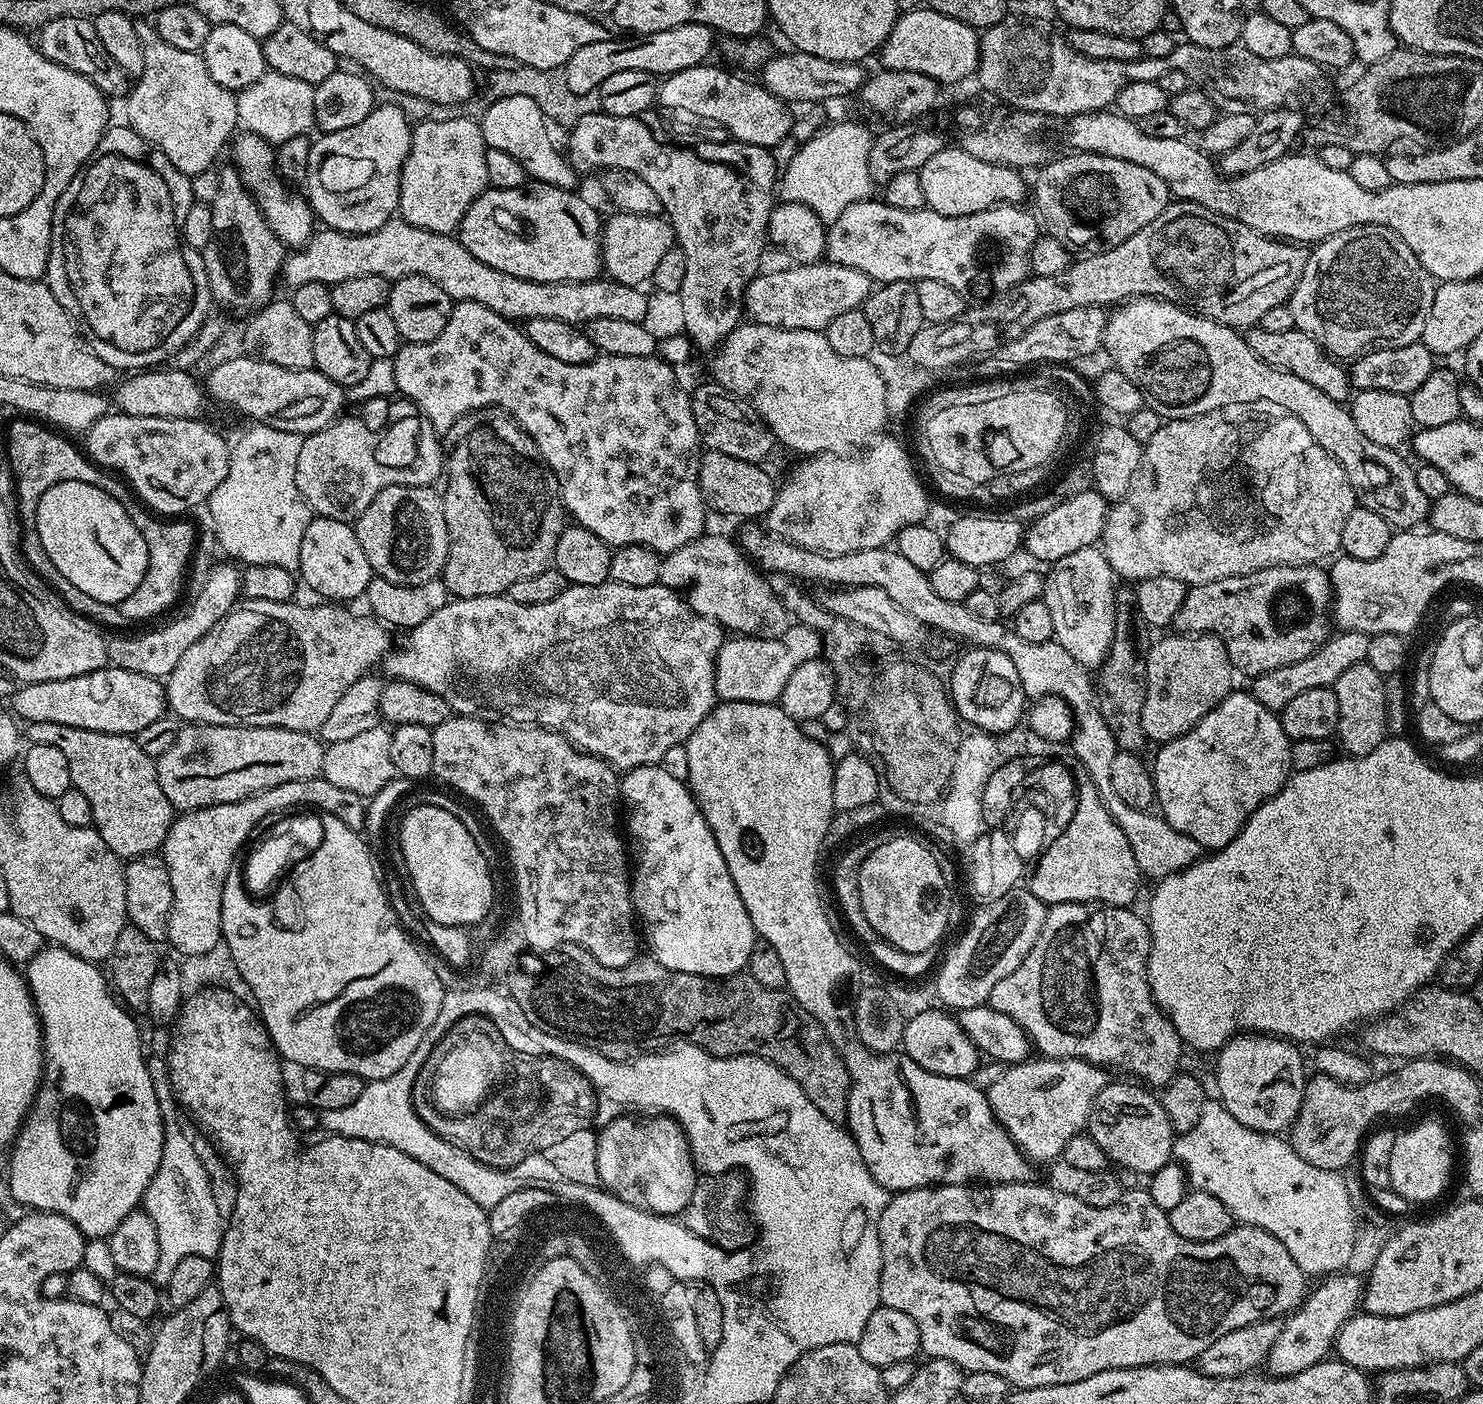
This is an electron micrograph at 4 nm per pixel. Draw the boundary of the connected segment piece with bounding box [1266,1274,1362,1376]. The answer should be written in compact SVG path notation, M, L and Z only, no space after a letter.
M1332 1274L1304 1297L1303 1304L1283 1321L1277 1341L1270 1347L1266 1368L1273 1376L1302 1374L1309 1366L1325 1359L1333 1351L1336 1336L1351 1316L1357 1315L1362 1304L1362 1280L1349 1274Z

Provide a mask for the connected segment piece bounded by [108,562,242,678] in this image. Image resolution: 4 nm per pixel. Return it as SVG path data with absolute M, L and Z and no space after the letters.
M217 563L212 572L204 577L197 590L196 597L192 600L192 605L181 614L177 620L172 620L169 624L164 624L161 628L156 628L153 632L144 632L141 636L122 636L126 634L116 634L108 640L108 664L114 668L133 671L134 674L142 674L157 678L166 678L178 666L182 654L202 638L211 628L223 618L227 612L232 611L241 599L240 578L241 569L235 563Z

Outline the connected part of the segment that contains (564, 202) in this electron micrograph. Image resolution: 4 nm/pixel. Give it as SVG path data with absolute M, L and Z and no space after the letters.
M525 182L514 190L488 188L466 210L458 229L458 239L462 247L470 250L478 262L502 270L502 274L514 274L514 278L534 282L566 282L567 280L594 280L601 275L600 233L602 216L592 209L588 200L579 196L579 191Z

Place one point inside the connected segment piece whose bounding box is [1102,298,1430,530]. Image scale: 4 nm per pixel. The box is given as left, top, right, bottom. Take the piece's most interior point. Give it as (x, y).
(1187, 365)

